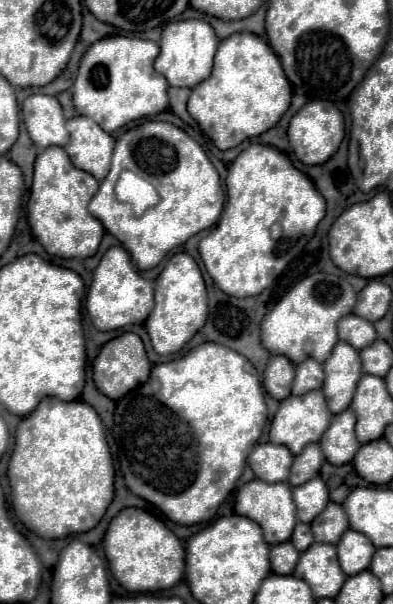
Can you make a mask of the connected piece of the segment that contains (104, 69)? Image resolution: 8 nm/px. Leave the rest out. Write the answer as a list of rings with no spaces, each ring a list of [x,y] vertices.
[[[113,35],[93,43],[79,65],[77,79],[70,89],[79,115],[91,117],[103,131],[113,133],[129,121],[157,115],[169,107],[169,83],[153,69],[159,45],[149,39]]]

